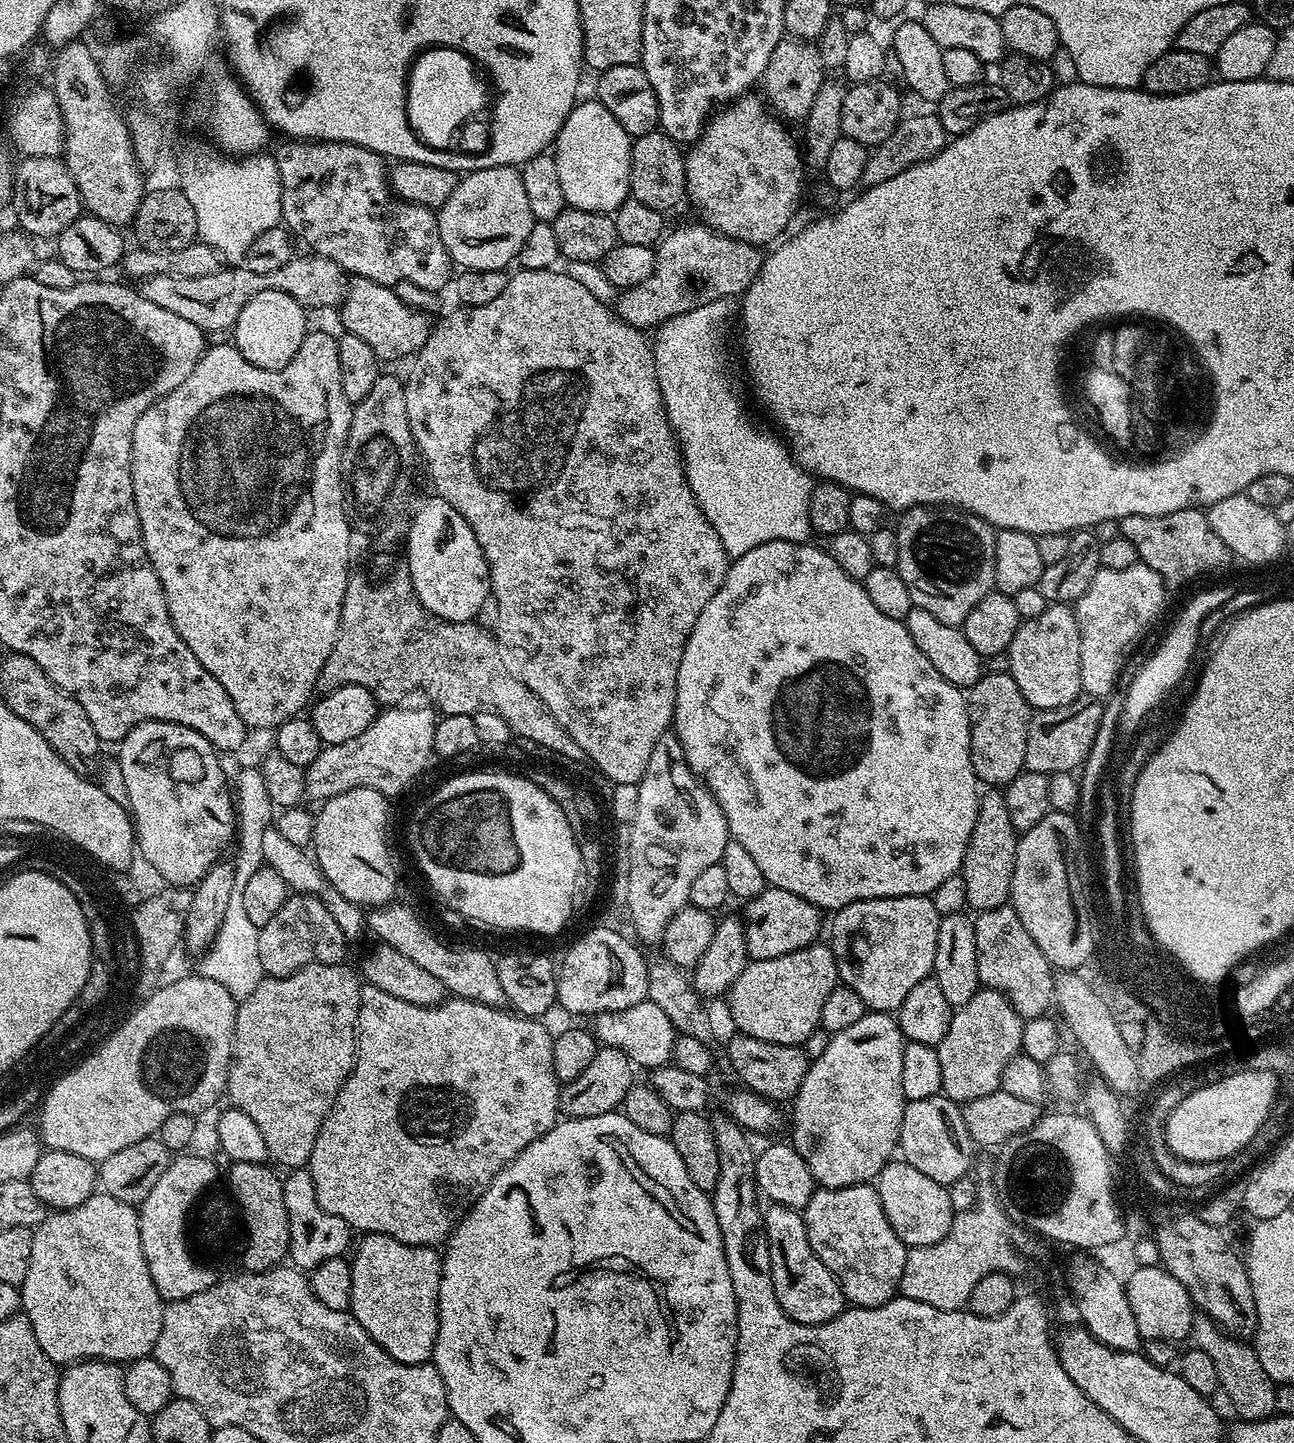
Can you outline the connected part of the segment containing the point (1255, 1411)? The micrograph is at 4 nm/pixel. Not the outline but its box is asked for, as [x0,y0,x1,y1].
[1190,1314,1278,1420]

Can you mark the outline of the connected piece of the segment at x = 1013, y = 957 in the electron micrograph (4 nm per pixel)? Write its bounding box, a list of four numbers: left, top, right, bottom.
[976,906,1054,992]

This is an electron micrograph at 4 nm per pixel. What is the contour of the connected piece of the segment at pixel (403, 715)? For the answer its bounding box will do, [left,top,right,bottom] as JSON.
[304,707,438,802]

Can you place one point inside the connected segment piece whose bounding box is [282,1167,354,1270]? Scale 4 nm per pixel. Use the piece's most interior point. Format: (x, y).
(316, 1235)

